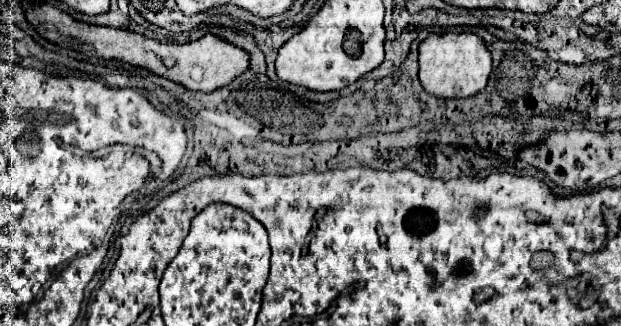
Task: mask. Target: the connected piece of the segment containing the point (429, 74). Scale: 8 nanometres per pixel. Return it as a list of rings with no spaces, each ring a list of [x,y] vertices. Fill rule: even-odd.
[[[472,32],[430,34],[420,44],[420,82],[424,90],[436,98],[468,98],[486,88],[492,72],[492,56],[484,40]]]

